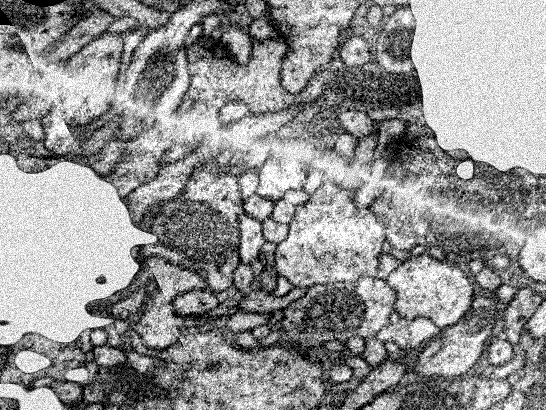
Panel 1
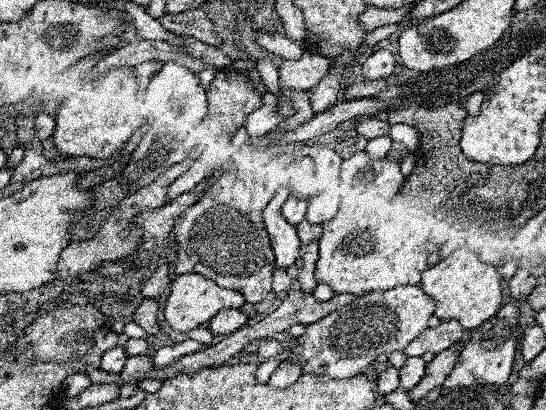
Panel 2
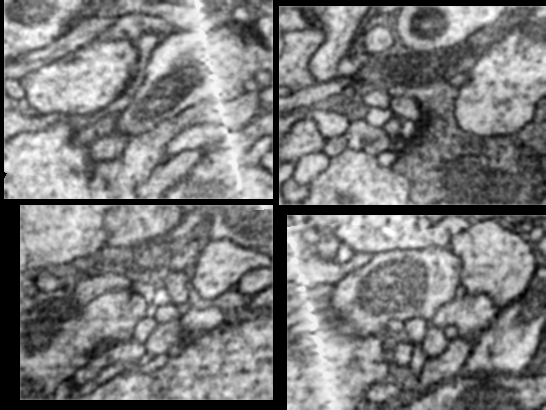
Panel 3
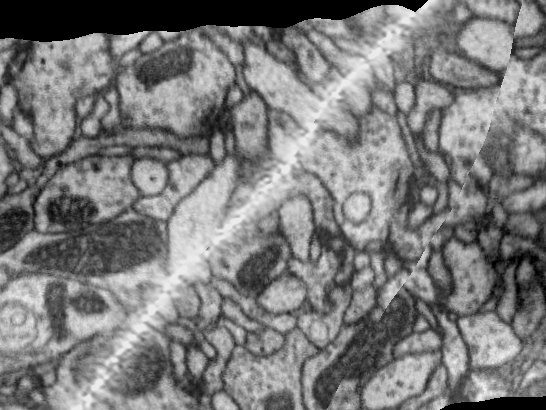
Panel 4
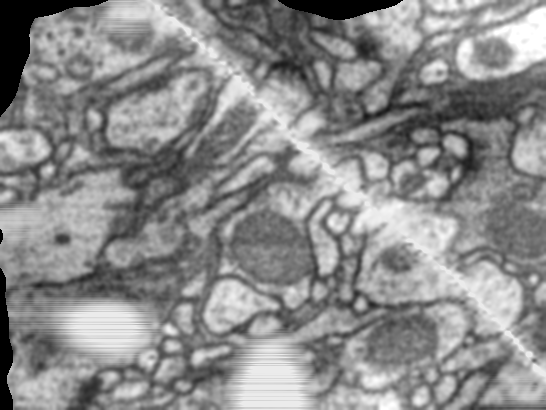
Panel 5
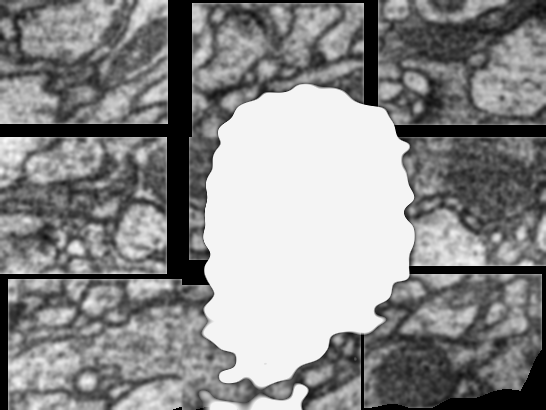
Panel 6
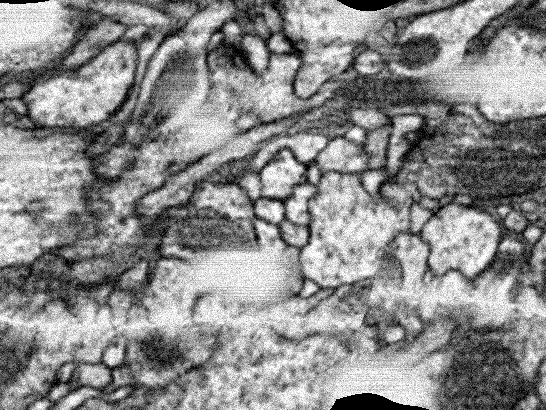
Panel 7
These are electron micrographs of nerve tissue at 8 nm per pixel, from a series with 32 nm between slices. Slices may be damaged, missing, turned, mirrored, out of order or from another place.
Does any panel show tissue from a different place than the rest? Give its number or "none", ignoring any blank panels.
4

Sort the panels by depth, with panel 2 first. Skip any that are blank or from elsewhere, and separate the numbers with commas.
2, 5, 6, 3, 1, 7

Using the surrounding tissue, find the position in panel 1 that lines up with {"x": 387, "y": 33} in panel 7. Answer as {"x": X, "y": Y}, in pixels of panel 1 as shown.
{"x": 372, "y": 17}

